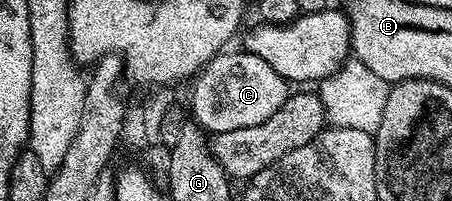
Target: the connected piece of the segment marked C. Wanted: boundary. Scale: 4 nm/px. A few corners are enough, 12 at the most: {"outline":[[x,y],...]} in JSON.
{"outline":[[245,49],[219,51],[188,111],[214,135],[268,121],[292,93]]}

